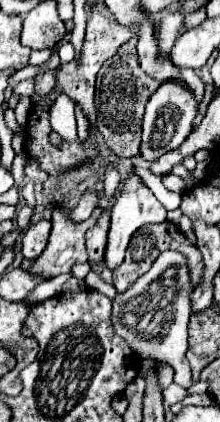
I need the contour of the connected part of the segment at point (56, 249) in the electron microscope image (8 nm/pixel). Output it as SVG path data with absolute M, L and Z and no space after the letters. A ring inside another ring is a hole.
M53 208L53 218L51 218L53 228L51 228L47 248L29 268L29 272L49 280L53 276L67 274L71 266L77 262L87 262L85 232L93 226L99 214L101 212L93 212L89 220L75 224L75 222L69 222L65 212L61 212L59 208Z

